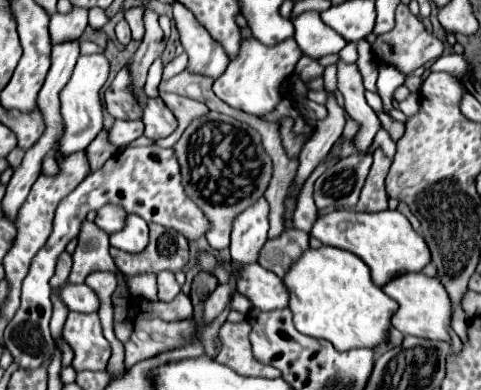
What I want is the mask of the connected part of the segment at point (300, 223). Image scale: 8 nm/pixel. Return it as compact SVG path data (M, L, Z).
M308 179L302 193L300 193L300 199L298 199L298 207L294 211L294 227L302 229L302 231L310 231L314 221L318 219L318 207L314 205L314 199L312 199L312 185L314 181Z

